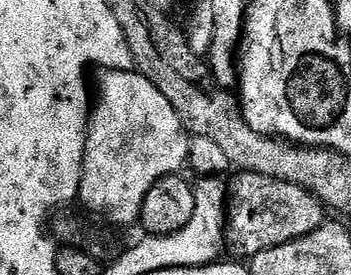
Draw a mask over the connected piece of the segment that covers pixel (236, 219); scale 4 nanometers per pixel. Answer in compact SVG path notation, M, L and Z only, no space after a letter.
M244 172L235 183L230 183L229 197L226 199L226 209L229 213L225 219L225 238L228 243L235 245L239 254L254 256L265 252L269 248L277 248L286 242L292 242L298 238L304 238L319 230L325 225L325 206L310 190L305 190L293 183L272 181L265 175L254 172Z

